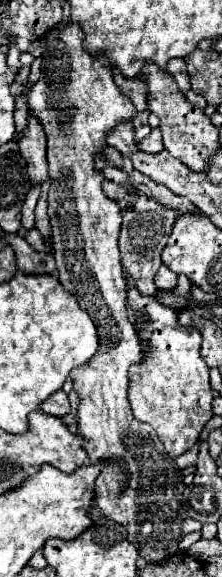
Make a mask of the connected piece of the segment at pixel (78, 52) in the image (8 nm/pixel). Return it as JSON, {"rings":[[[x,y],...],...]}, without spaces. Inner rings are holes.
{"rings":[[[67,20],[67,26],[63,26],[63,28],[53,28],[53,30],[47,34],[47,38],[45,38],[45,48],[43,48],[43,56],[41,56],[41,58],[43,58],[43,62],[41,62],[41,78],[37,80],[37,84],[35,84],[35,86],[31,88],[31,92],[27,94],[29,110],[33,112],[33,116],[37,116],[37,118],[41,120],[41,124],[43,124],[43,128],[45,128],[45,134],[47,134],[47,162],[49,162],[49,176],[51,176],[51,178],[49,178],[49,182],[51,182],[51,186],[49,186],[49,216],[51,216],[51,230],[53,230],[51,238],[53,238],[53,246],[55,246],[55,254],[53,254],[53,256],[55,256],[57,272],[59,272],[57,276],[59,276],[61,284],[63,284],[69,292],[73,292],[73,294],[77,296],[79,304],[81,304],[83,308],[87,308],[87,312],[93,316],[93,322],[97,324],[97,330],[99,330],[99,348],[97,348],[97,352],[93,354],[93,358],[91,358],[87,364],[83,364],[83,366],[79,366],[79,368],[75,368],[75,370],[71,372],[73,390],[75,390],[75,392],[79,394],[79,398],[81,398],[81,402],[79,402],[79,414],[77,414],[77,426],[79,426],[79,432],[77,432],[77,434],[83,438],[83,448],[85,448],[85,452],[89,454],[91,462],[93,462],[93,464],[95,464],[95,462],[103,462],[103,470],[101,470],[101,474],[99,474],[99,478],[97,478],[97,490],[95,490],[95,492],[97,492],[97,508],[99,508],[99,510],[103,512],[103,516],[107,516],[109,520],[127,526],[129,542],[137,548],[137,552],[139,552],[141,558],[145,558],[145,560],[165,560],[165,558],[177,554],[177,544],[179,544],[179,540],[181,540],[185,534],[193,532],[193,530],[201,530],[201,524],[199,524],[197,520],[193,520],[193,518],[189,516],[189,512],[187,512],[187,506],[185,506],[185,500],[183,500],[185,484],[183,484],[183,474],[181,474],[179,466],[175,464],[175,460],[173,460],[171,456],[165,454],[163,444],[161,444],[161,440],[157,438],[155,430],[153,430],[149,424],[143,424],[143,422],[135,420],[133,414],[131,414],[131,406],[129,406],[129,400],[127,400],[129,366],[135,364],[137,360],[141,360],[141,344],[139,344],[139,336],[137,336],[133,324],[131,324],[129,318],[127,318],[127,308],[125,308],[127,290],[125,290],[125,278],[123,278],[123,270],[121,270],[121,254],[119,254],[119,246],[117,246],[119,228],[121,228],[121,212],[119,212],[117,204],[113,204],[113,200],[109,200],[109,198],[101,192],[101,180],[105,180],[105,178],[103,178],[103,174],[99,174],[99,172],[95,170],[95,154],[101,154],[101,156],[105,158],[103,148],[105,148],[105,136],[107,136],[109,128],[113,128],[113,126],[119,124],[121,120],[131,120],[133,114],[135,114],[135,108],[133,108],[131,100],[129,100],[127,96],[123,96],[123,94],[119,92],[119,88],[115,86],[115,82],[113,82],[113,68],[111,68],[109,58],[107,58],[105,54],[101,54],[101,52],[95,54],[95,56],[93,56],[93,54],[87,54],[87,52],[83,50],[81,42],[83,42],[83,32],[81,32],[81,28],[79,28],[75,22]],[[119,456],[125,460],[125,464],[127,464],[127,468],[129,468],[127,488],[125,488],[125,474],[123,474],[121,466],[109,460],[109,458],[119,458]]]}

